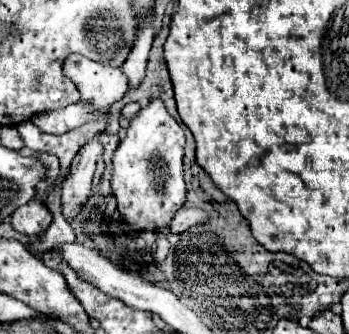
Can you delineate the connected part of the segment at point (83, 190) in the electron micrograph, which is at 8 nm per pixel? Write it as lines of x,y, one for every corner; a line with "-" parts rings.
94,137
86,147
82,147
82,153
78,153
74,161
74,169
70,169
68,179
62,187
62,215
66,221
72,221
78,217
86,201
90,199
90,185
94,177
94,167
98,157
102,155
102,145
98,137

